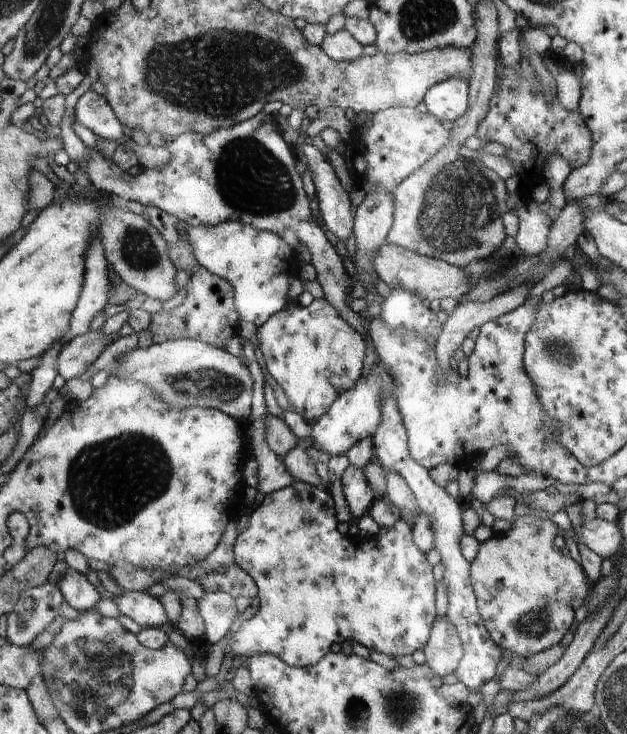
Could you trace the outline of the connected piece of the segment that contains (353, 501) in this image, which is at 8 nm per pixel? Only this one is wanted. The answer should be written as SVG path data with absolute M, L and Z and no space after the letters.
M350 464L341 476L342 492L352 517L362 518L372 506L372 489L363 469Z

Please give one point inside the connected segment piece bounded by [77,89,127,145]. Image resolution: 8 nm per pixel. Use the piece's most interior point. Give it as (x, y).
(93, 111)

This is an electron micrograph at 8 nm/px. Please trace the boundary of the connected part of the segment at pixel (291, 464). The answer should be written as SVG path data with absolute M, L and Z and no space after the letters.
M299 445L284 456L284 464L294 481L302 481L331 492L329 482L322 481L305 446Z

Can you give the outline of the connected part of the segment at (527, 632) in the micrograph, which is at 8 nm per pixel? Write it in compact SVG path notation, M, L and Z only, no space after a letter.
M523 515L517 517L508 531L496 533L480 543L476 558L469 562L479 613L486 622L489 635L504 650L512 650L524 658L558 645L568 630L568 622L572 622L574 608L580 606L588 594L588 576L584 568L552 546L556 534L558 528L550 520Z

